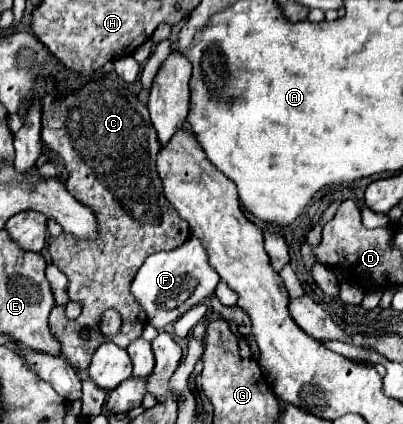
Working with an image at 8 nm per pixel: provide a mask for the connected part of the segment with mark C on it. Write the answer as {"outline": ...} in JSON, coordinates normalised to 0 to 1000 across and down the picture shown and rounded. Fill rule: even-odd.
{"outline":[[[117,182],[102,328],[132,361],[156,370],[161,399],[171,403],[161,436],[191,474],[226,488],[241,517],[241,559],[216,568],[176,550],[122,559],[117,587],[127,616],[171,653],[171,705],[206,719],[206,738],[186,757],[166,757],[161,729],[132,729],[122,767],[151,804],[151,837],[201,875],[216,875],[226,837],[251,809],[285,804],[310,823],[330,800],[350,795],[365,743],[320,686],[325,658],[335,658],[335,644],[375,597],[434,587],[464,564],[464,521],[444,512],[404,460],[404,436],[385,399],[400,342],[375,295],[365,248],[295,186],[256,182],[161,229],[141,229],[136,205],[136,186]],[[261,729],[290,729],[300,738],[300,781],[275,800],[246,800],[246,785],[201,800],[206,776],[241,781],[241,757]]]}

